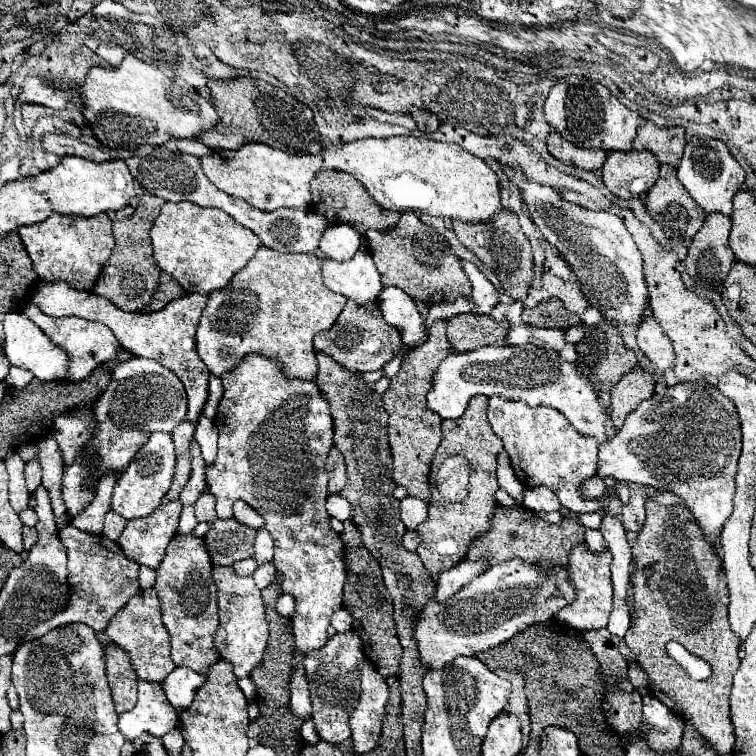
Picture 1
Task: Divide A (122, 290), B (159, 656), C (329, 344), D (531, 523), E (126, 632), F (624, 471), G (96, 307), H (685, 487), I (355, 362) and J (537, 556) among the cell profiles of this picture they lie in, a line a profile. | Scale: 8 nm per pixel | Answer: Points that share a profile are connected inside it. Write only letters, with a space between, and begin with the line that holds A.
A
B E
C I
D J
F H
G

